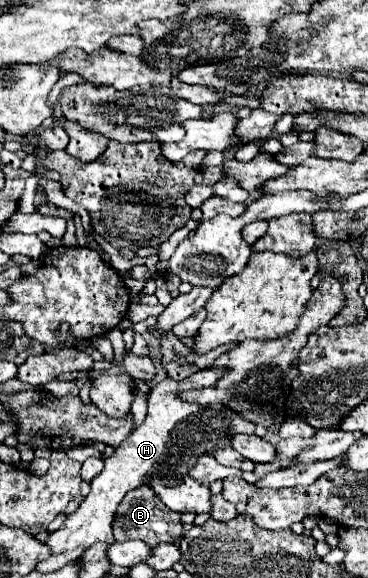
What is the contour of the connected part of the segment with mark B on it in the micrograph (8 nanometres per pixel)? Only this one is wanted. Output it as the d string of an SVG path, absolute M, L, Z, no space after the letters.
M137 488L125 496L125 500L117 508L117 520L113 520L113 536L117 542L125 540L143 540L149 546L157 546L161 542L177 542L183 536L181 512L171 512L153 488Z

